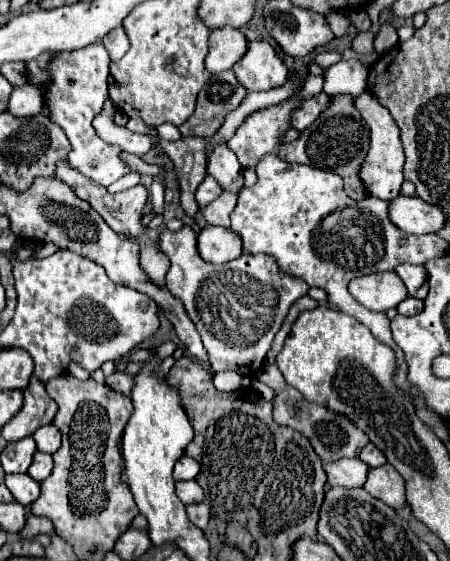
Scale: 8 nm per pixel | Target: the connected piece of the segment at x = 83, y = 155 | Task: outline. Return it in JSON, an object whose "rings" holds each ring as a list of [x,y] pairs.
{"rings":[[[95,43],[91,47],[83,47],[79,51],[63,53],[61,59],[51,63],[51,79],[49,79],[49,103],[47,111],[55,123],[63,127],[67,133],[73,149],[69,153],[69,165],[83,173],[85,177],[93,179],[95,183],[109,187],[117,179],[127,173],[137,173],[121,159],[121,147],[103,141],[93,127],[95,115],[101,113],[103,103],[107,99],[107,77],[109,77],[109,53],[103,43]]]}

